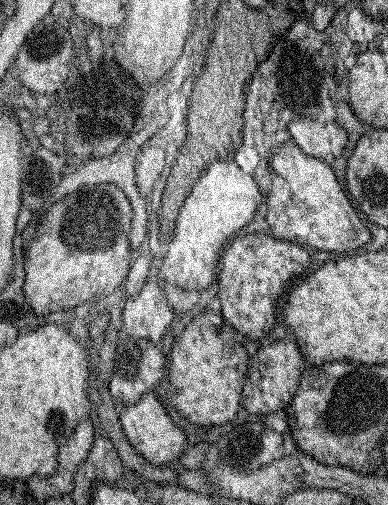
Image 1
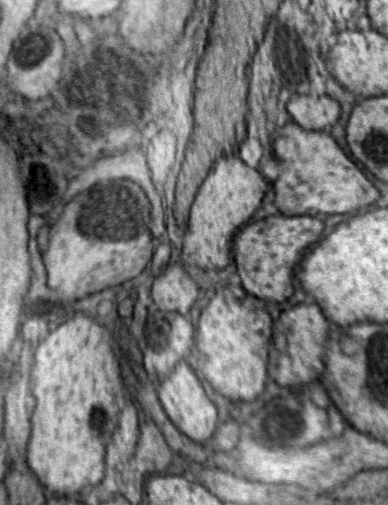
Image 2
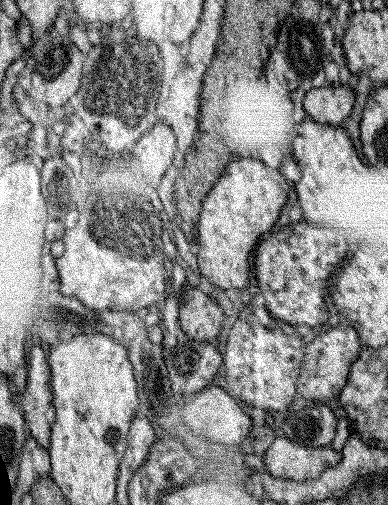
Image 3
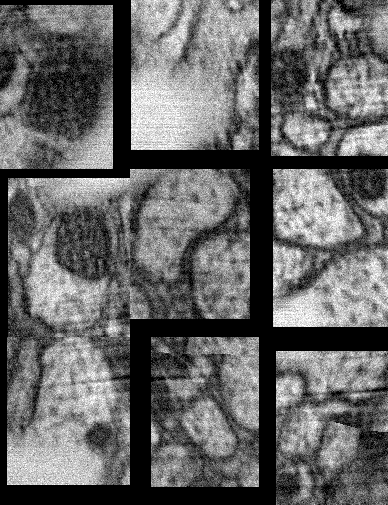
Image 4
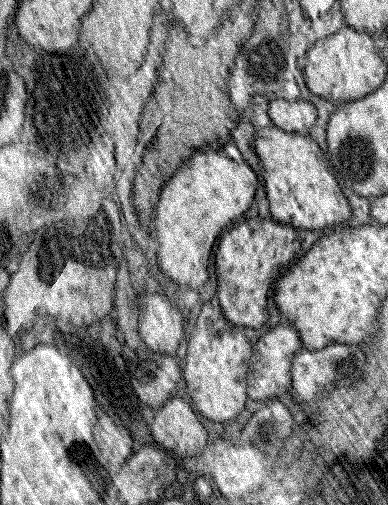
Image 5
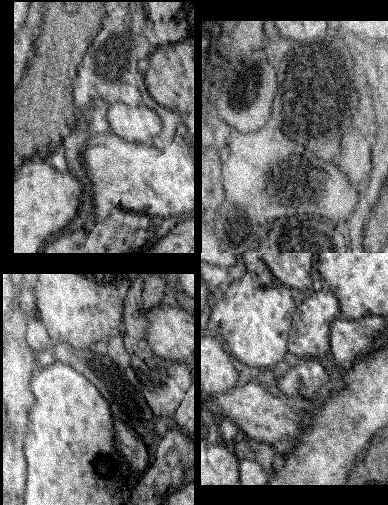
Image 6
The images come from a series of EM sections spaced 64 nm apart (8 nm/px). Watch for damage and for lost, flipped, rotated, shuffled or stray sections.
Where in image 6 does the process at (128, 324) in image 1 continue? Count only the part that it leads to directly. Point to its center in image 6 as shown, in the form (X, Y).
(173, 335)

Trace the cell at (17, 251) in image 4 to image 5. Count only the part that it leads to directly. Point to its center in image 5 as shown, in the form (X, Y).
(2, 277)

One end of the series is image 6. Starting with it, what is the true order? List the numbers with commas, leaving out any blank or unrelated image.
6, 5, 4, 3, 2, 1

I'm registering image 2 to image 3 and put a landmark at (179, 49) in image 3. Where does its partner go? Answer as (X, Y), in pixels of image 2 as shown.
(175, 39)

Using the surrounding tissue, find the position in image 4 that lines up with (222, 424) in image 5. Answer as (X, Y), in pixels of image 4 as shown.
(253, 434)

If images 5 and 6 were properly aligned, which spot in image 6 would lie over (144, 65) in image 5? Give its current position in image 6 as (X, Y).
(21, 38)

